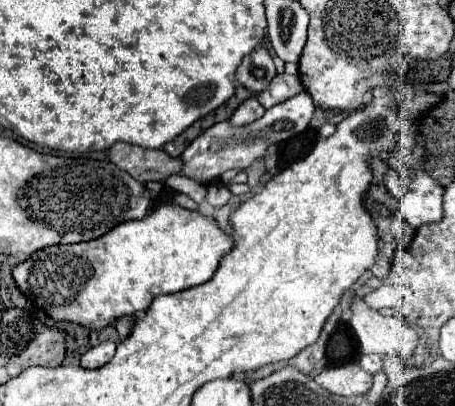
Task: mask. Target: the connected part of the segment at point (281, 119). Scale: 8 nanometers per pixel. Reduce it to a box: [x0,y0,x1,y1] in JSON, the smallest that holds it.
[182,91,316,183]

